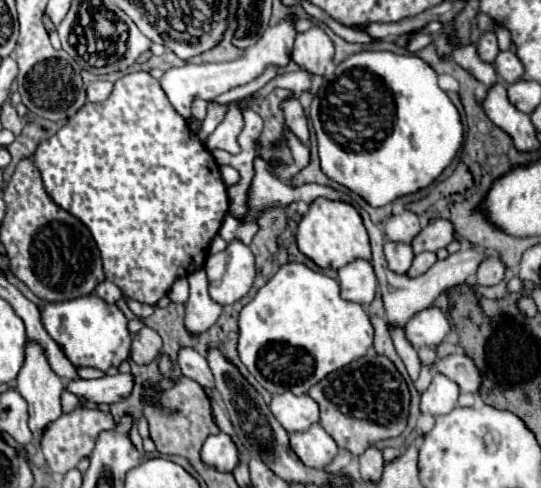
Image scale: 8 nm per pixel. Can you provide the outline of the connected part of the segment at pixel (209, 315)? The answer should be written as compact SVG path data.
M195 270L187 276L191 294L185 304L185 326L189 332L203 332L213 326L221 314L221 306L207 292L205 270Z

